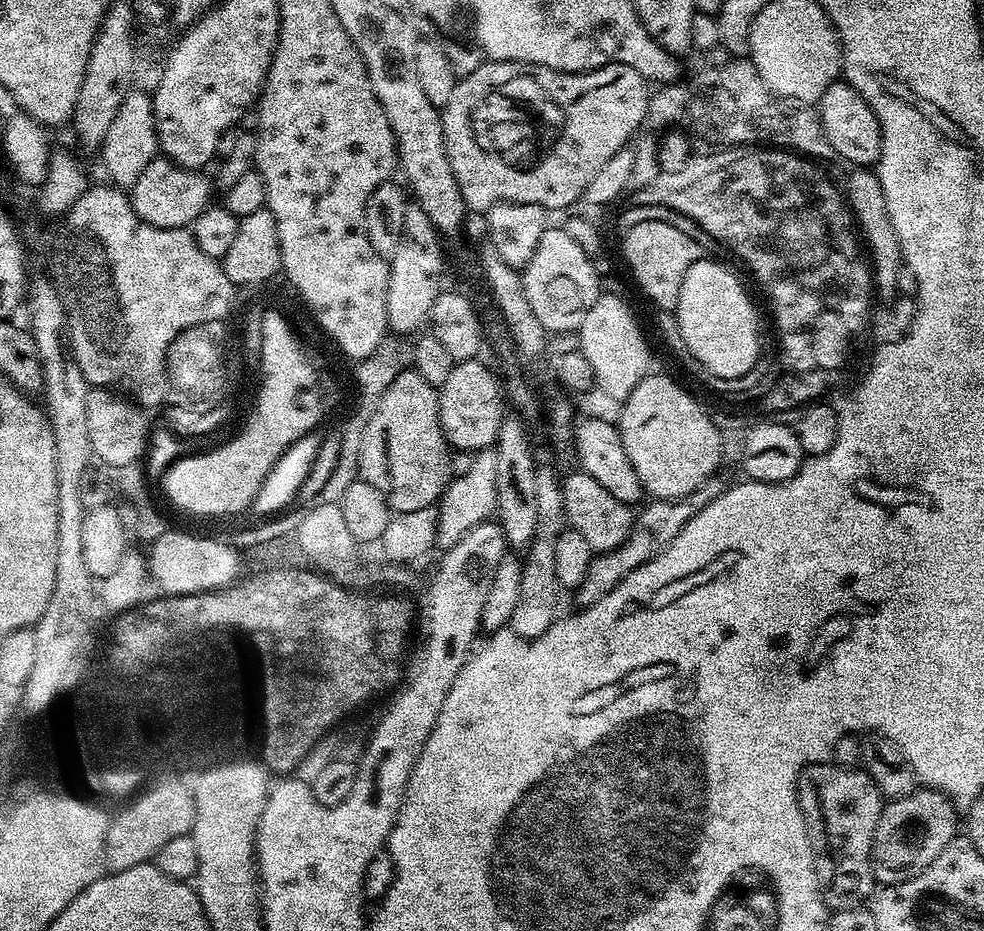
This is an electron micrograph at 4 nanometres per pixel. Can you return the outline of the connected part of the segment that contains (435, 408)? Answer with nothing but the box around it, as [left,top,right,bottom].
[360,370,450,512]

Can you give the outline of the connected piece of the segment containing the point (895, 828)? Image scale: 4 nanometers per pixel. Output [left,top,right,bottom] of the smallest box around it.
[872,786,958,885]

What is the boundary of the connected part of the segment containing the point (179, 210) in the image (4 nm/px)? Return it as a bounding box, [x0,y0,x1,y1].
[130,154,213,228]

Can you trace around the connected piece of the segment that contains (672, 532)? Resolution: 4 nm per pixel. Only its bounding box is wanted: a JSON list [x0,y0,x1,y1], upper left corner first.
[574,474,726,606]

